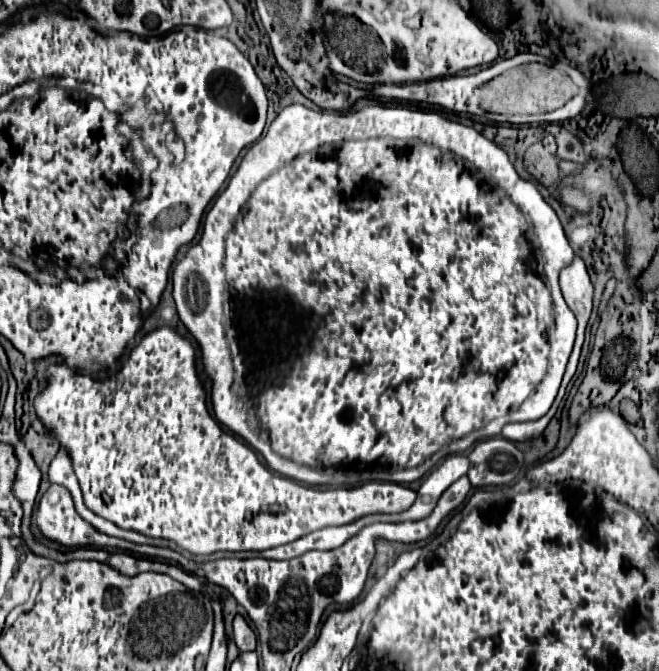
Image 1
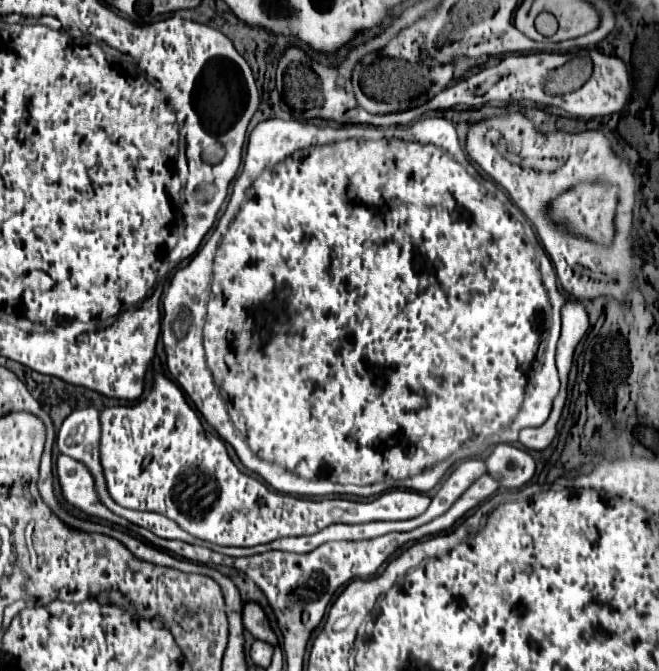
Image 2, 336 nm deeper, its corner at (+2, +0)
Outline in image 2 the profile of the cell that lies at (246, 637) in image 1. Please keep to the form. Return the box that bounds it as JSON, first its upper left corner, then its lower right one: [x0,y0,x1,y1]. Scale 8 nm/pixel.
[243,602,277,646]

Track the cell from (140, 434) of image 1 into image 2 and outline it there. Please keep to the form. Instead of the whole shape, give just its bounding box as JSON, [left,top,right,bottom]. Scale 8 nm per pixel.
[101,372,431,546]

